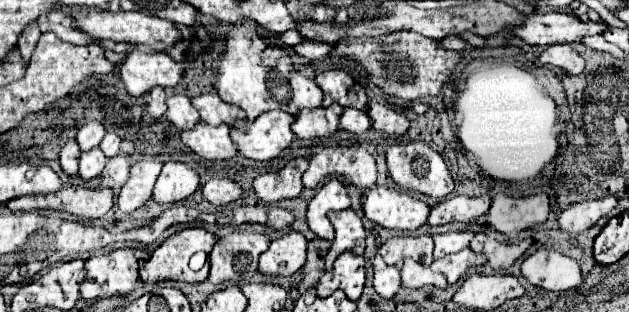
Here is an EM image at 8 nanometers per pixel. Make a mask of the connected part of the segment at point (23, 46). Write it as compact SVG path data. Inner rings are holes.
M28 25L28 29L24 33L20 33L18 49L20 49L24 61L30 61L30 55L34 51L34 45L36 45L38 37L40 37L40 27L38 25Z

